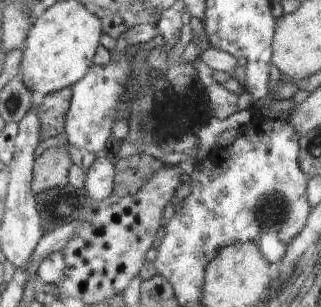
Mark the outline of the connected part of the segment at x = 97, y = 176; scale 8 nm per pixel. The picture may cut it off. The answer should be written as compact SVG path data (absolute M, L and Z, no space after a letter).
M96 157L85 174L85 189L92 200L104 200L113 192L115 166L112 157Z

